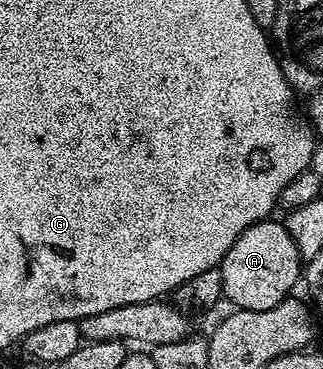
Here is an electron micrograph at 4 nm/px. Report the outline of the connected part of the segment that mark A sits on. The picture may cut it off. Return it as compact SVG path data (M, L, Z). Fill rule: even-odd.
M267 219L258 221L248 227L232 243L232 247L224 255L221 263L221 292L231 301L234 309L248 311L268 311L268 307L276 307L276 303L286 300L295 292L294 284L299 284L304 273L304 262L292 235L288 235L285 224L281 220Z

